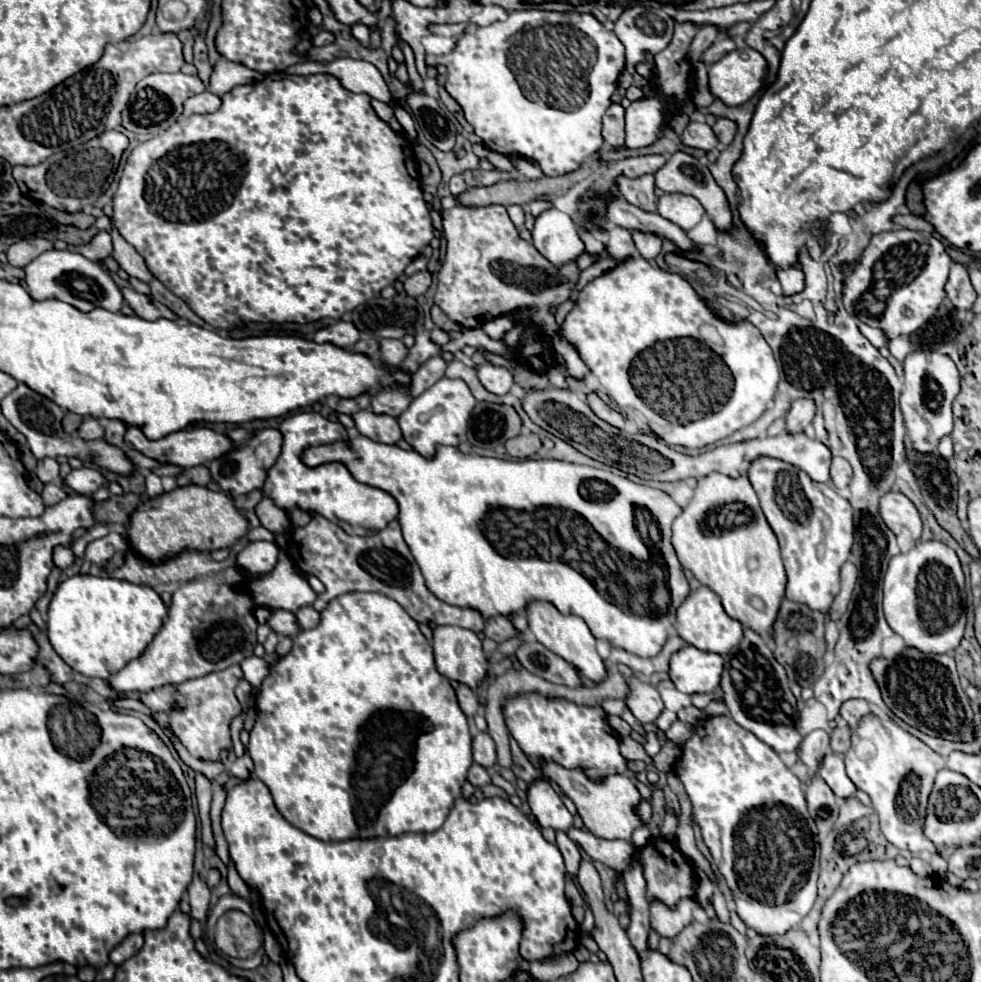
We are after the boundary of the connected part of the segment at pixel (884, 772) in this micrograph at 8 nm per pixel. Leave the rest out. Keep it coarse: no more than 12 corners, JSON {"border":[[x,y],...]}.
{"border":[[867,713],[845,753],[889,843],[937,851],[923,819],[941,755]]}

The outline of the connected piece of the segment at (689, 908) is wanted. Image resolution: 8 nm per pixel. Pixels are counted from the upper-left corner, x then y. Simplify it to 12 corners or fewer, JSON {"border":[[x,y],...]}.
{"border":[[681,899],[675,909],[651,903],[651,927],[675,939],[693,923],[697,901]]}

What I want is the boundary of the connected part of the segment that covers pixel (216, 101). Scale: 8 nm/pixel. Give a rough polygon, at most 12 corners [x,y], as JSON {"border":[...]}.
{"border":[[203,91],[185,101],[183,115],[213,113],[221,97]]}

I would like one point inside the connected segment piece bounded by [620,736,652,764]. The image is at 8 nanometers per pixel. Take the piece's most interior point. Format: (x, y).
(631, 750)

